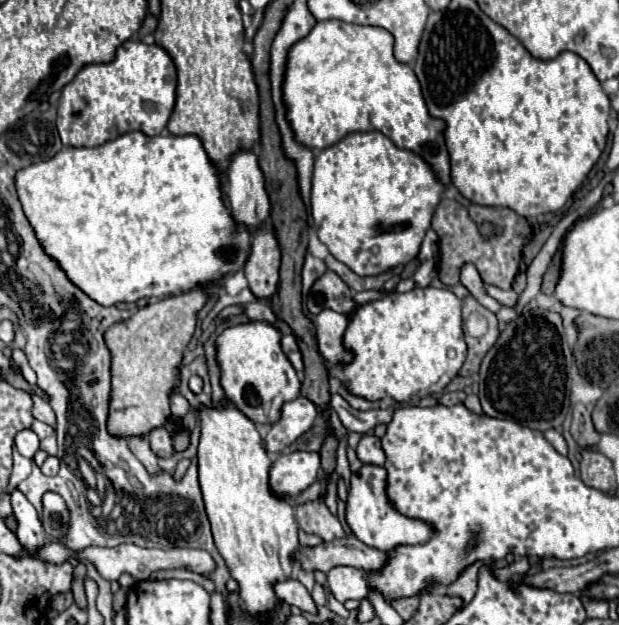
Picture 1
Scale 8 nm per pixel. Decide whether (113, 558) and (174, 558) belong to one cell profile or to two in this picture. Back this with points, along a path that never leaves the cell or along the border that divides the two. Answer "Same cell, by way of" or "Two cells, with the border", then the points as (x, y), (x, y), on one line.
Same cell, by way of (144, 554)

